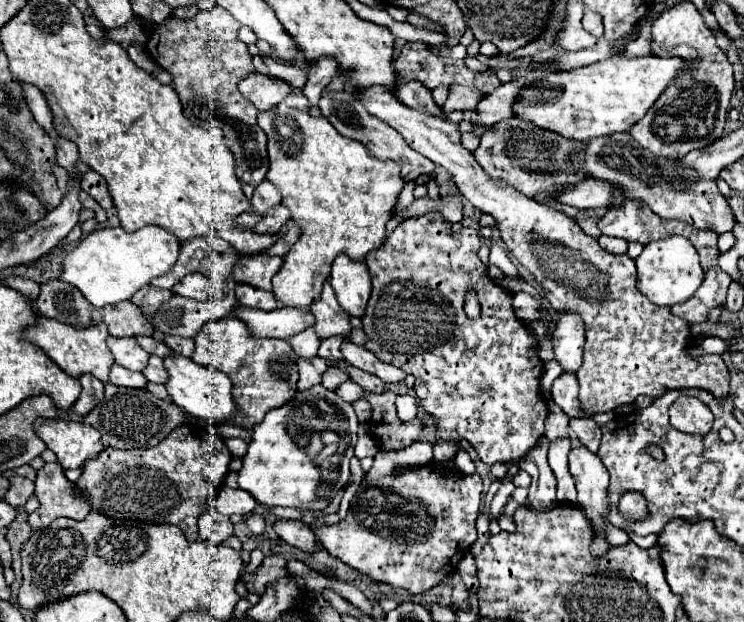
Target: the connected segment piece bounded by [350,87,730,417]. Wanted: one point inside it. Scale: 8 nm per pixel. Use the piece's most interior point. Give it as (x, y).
(633, 347)

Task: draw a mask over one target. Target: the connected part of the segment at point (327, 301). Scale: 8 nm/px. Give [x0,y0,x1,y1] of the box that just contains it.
[310,279,350,339]

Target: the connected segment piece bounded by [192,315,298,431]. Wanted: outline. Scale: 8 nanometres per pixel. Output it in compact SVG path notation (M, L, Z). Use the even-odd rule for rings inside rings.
M228 315L218 321L206 323L194 337L194 341L196 351L192 359L200 365L220 369L234 383L232 387L236 403L236 415L232 417L234 425L250 431L256 423L260 423L260 419L264 419L268 409L284 405L296 393L298 357L286 339L254 339L250 337L250 331L238 317Z

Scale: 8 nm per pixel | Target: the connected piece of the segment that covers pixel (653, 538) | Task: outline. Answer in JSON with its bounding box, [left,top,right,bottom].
[625,529,658,549]

